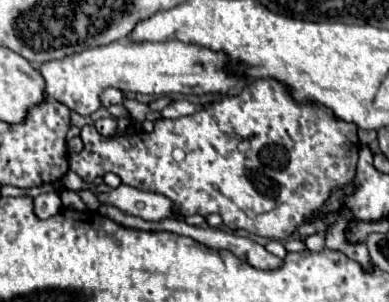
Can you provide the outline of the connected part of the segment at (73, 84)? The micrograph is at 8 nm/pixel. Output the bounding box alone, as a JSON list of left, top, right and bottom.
[39,40,241,116]

